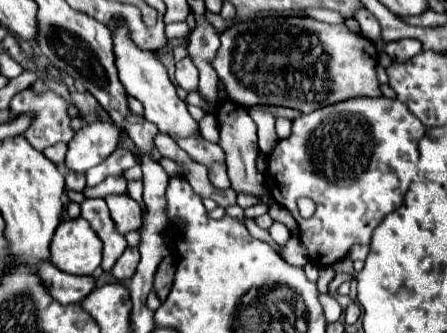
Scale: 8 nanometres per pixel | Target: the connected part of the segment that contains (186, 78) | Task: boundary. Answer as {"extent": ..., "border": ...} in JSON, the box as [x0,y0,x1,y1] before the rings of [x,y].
{"extent":[175,58,197,92],"border":[[[183,58],[181,62],[177,62],[177,72],[175,72],[175,80],[177,84],[187,90],[187,92],[193,92],[197,88],[197,68],[193,66],[191,58]]]}

